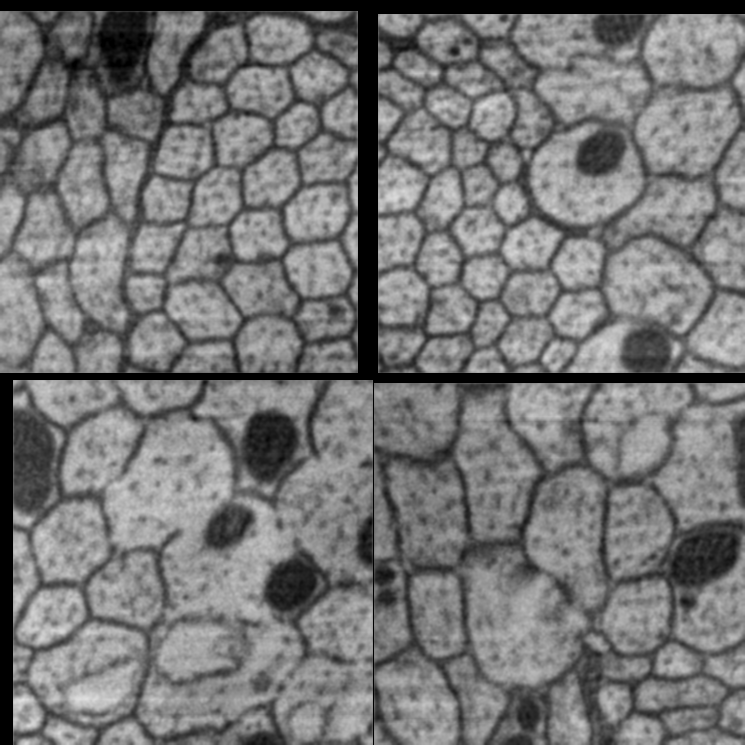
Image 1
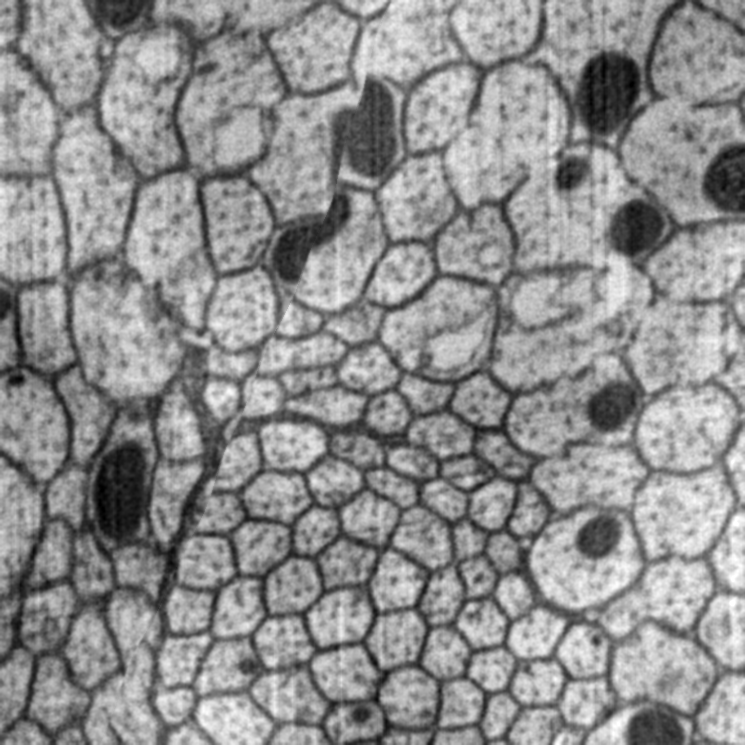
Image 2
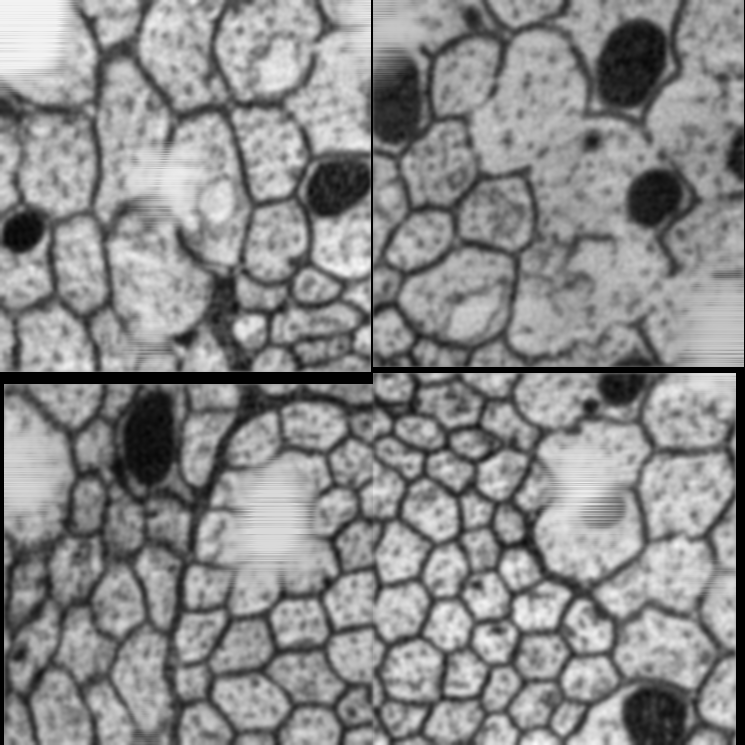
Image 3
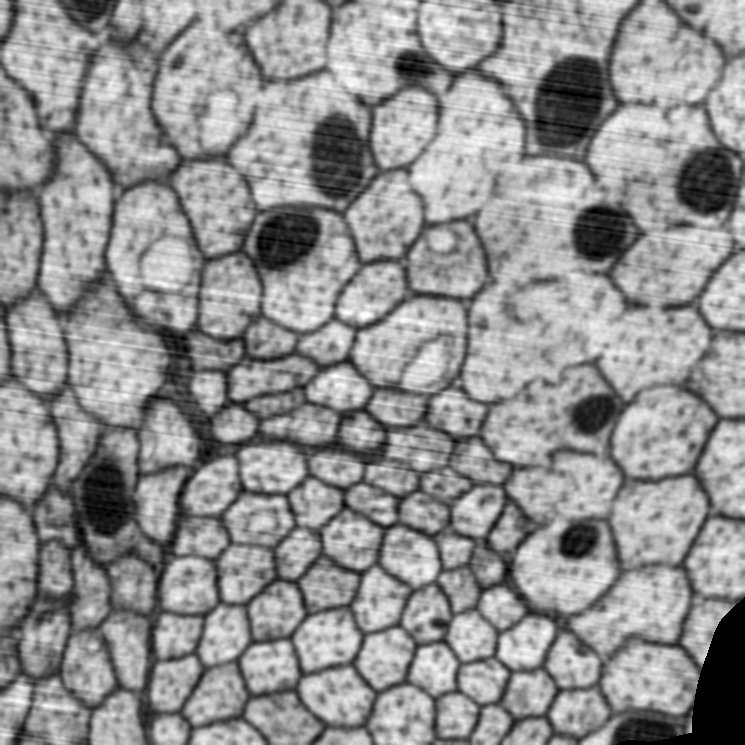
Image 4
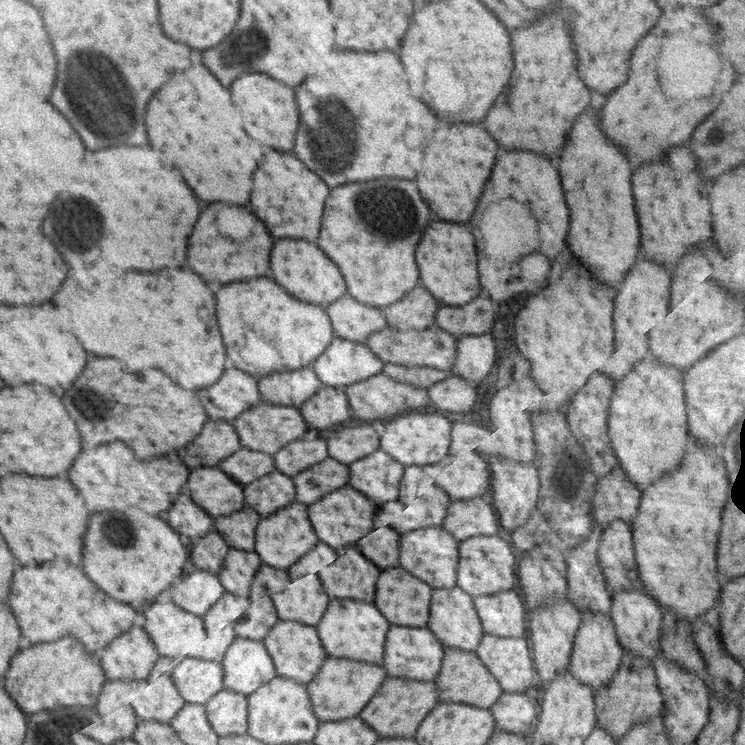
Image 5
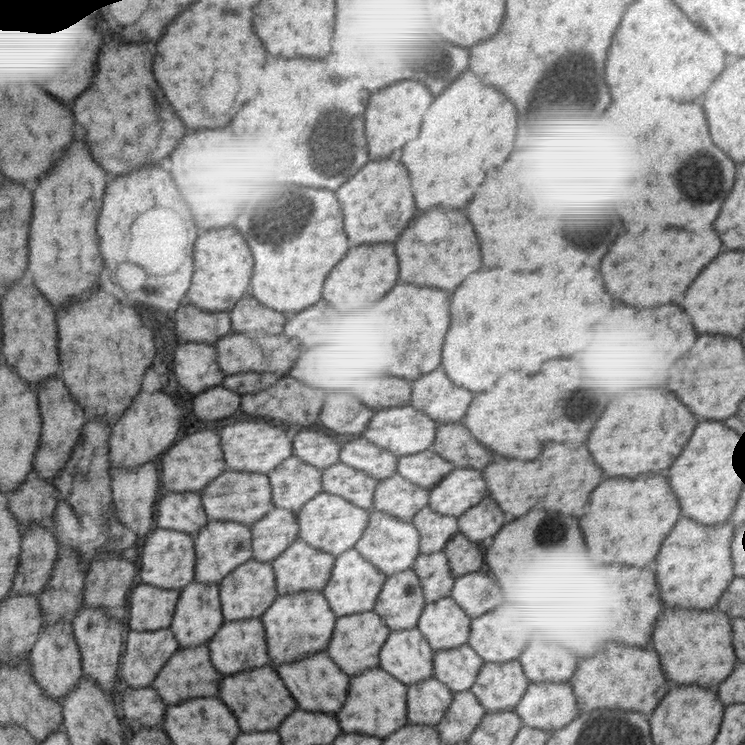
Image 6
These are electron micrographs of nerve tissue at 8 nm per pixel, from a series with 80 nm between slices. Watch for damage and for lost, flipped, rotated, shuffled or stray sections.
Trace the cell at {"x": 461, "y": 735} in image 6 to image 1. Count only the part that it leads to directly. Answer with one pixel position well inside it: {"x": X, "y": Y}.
{"x": 493, "y": 318}

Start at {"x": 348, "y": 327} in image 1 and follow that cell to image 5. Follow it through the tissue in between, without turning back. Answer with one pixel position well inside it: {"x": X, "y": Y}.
{"x": 352, "y": 738}

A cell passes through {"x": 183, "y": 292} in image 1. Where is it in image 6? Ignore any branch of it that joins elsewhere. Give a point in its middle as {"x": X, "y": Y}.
{"x": 203, "y": 729}

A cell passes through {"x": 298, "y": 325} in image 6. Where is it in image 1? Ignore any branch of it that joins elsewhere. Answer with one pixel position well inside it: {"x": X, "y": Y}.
{"x": 743, "y": 667}

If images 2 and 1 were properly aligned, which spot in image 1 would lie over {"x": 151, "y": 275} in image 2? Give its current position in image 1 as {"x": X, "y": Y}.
{"x": 548, "y": 576}

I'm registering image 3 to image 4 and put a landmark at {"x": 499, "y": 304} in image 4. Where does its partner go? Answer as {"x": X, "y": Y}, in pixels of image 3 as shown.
{"x": 545, "y": 263}

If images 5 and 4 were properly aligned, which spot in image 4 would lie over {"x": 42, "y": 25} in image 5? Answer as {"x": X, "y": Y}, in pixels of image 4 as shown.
{"x": 618, "y": 32}

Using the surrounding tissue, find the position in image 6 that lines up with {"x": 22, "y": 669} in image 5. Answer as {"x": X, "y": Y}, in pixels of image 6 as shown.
{"x": 654, "y": 666}

